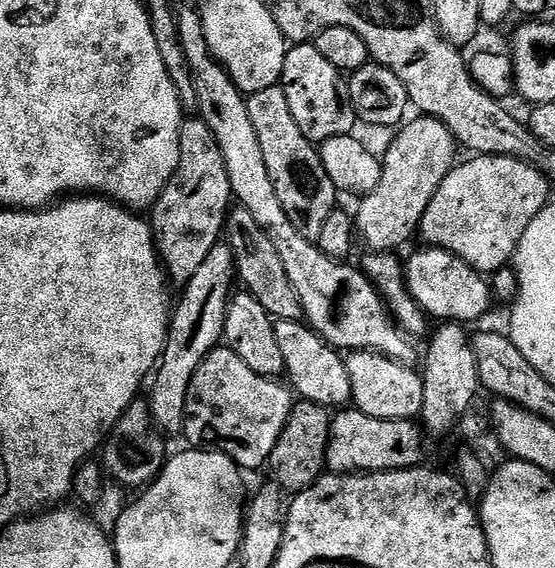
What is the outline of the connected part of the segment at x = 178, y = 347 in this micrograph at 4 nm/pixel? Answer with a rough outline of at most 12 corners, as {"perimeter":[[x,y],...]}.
{"perimeter":[[218,242],[183,286],[149,413],[184,429],[187,390],[224,337],[234,256]]}

